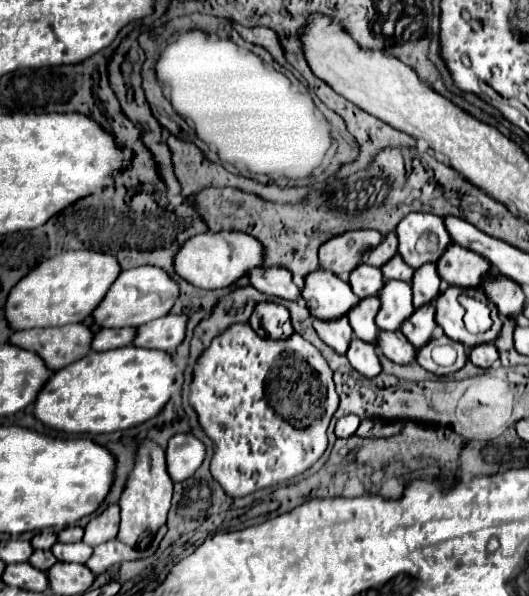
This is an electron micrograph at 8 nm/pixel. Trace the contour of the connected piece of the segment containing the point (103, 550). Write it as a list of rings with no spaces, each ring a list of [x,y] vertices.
[[[112,539],[112,541],[106,541],[98,547],[94,547],[94,553],[86,561],[86,565],[88,565],[88,569],[92,569],[92,573],[98,575],[114,563],[122,563],[122,561],[130,561],[130,559],[138,559],[138,557],[140,557],[140,553],[136,549],[120,543],[118,539]]]

